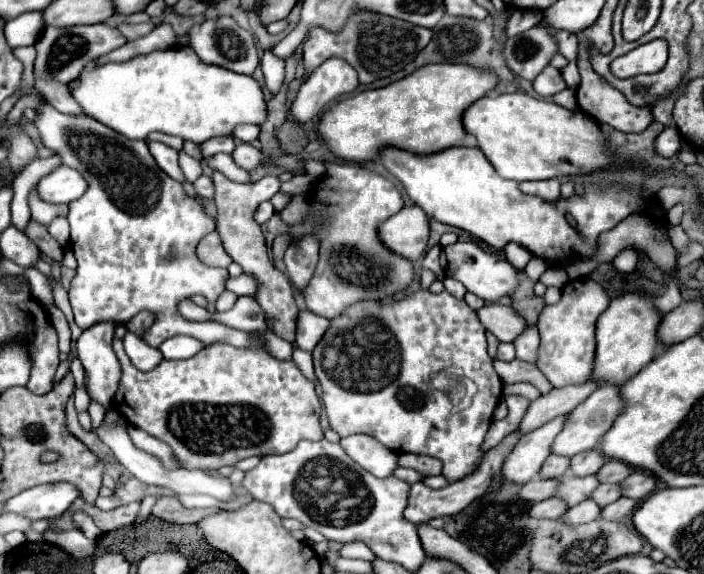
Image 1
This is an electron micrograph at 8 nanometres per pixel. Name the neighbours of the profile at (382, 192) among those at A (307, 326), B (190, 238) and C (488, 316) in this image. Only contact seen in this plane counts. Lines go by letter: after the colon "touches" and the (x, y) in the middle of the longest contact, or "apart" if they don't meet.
A: touches (318, 314)
B: apart
C: apart

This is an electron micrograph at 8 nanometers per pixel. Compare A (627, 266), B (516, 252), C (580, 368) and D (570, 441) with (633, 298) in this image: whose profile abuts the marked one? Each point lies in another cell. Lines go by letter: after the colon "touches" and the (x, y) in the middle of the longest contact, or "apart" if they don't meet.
A: apart
B: apart
C: touches (595, 338)
D: touches (609, 384)

